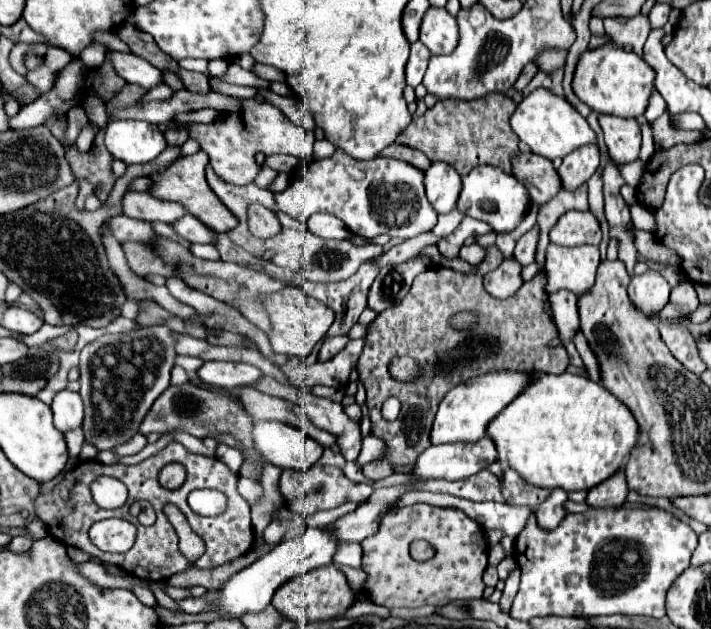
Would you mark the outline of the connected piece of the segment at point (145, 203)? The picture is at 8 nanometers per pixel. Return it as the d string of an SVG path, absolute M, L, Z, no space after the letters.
M126 192L122 198L122 210L130 218L146 220L146 222L166 222L172 224L172 220L178 220L186 214L182 204L176 202L162 202L154 200L150 192Z

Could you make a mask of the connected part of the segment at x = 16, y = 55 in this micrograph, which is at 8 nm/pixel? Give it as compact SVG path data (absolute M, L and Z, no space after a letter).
M16 44L16 46L12 48L12 52L10 52L10 64L12 64L12 68L14 68L18 74L22 74L22 76L26 76L26 72L28 72L28 70L24 68L24 62L22 62L22 56L24 56L24 52L26 52L28 48L46 50L44 44Z

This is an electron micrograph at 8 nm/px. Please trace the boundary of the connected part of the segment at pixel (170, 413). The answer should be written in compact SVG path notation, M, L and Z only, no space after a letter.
M186 382L180 386L170 386L168 392L160 394L160 400L156 400L156 404L152 404L148 416L144 418L144 424L140 426L140 432L146 436L150 432L166 434L172 430L188 432L198 438L214 436L214 432L230 432L244 444L250 458L260 460L260 456L256 456L256 452L252 450L252 436L250 436L252 416L246 412L246 408L240 404L240 400L236 396L232 396L232 392L212 392L208 388L200 388L192 382Z

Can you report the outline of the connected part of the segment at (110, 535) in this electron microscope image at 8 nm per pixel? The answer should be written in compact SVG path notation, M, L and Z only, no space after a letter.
M102 520L90 528L90 540L104 552L126 552L136 538L136 526L124 520Z

